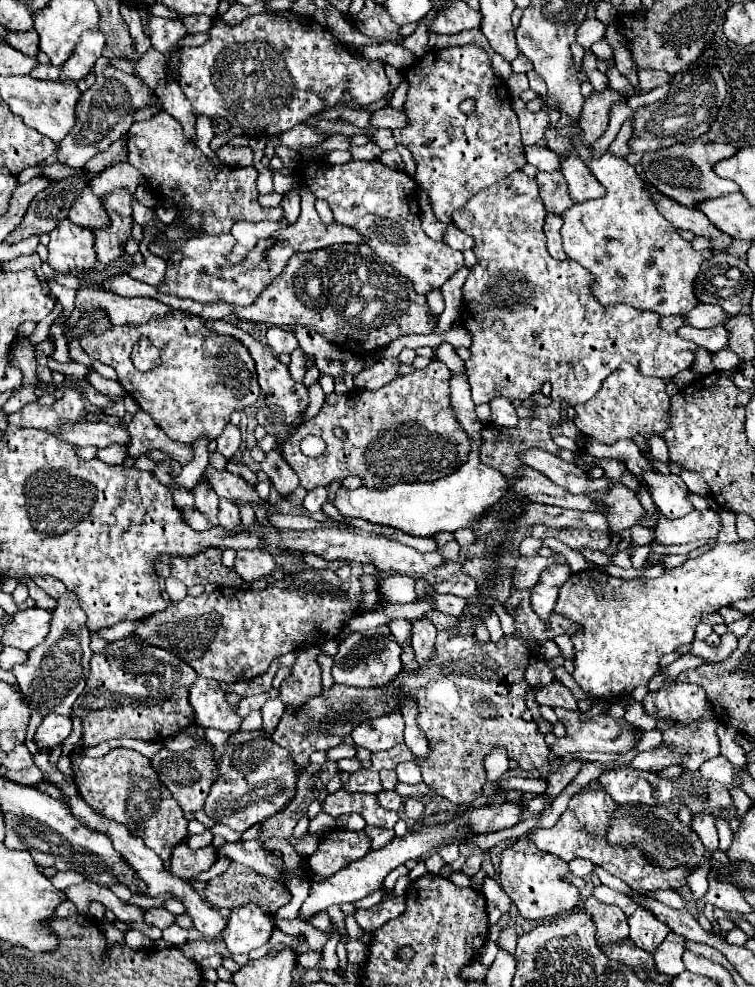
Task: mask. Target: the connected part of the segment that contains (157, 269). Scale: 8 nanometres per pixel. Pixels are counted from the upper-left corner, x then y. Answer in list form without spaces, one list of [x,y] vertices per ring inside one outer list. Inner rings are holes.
[[[143,248],[143,262],[141,264],[131,262],[127,268],[127,274],[135,280],[157,286],[157,284],[161,284],[163,274],[165,274],[165,260],[159,256],[153,256],[147,248]]]

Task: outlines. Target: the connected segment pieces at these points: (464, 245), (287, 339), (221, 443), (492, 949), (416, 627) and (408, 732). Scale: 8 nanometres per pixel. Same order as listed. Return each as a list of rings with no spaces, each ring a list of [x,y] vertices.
[[[447,224],[447,230],[443,232],[443,240],[455,248],[455,250],[467,250],[473,248],[473,238],[467,236],[465,232],[461,232],[455,224]]]
[[[271,326],[271,328],[267,330],[267,342],[269,342],[269,346],[273,348],[275,354],[283,354],[283,352],[291,354],[293,350],[299,348],[299,342],[297,342],[297,338],[293,336],[293,332],[291,332],[291,330],[277,328],[277,326]]]
[[[229,422],[225,426],[225,430],[221,432],[221,436],[217,438],[217,450],[225,458],[231,458],[239,448],[241,448],[241,430],[239,430],[239,426]]]
[[[487,942],[485,948],[481,950],[481,954],[479,954],[475,960],[477,960],[479,964],[491,968],[491,964],[493,964],[493,960],[495,960],[495,954],[497,954],[497,946],[495,946],[493,942]]]
[[[415,618],[413,620],[413,650],[417,656],[417,664],[427,664],[429,658],[433,658],[433,646],[435,646],[437,630],[429,622],[429,618]]]
[[[405,722],[405,744],[417,756],[425,756],[429,752],[429,742],[425,740],[425,734],[419,730],[417,722]]]

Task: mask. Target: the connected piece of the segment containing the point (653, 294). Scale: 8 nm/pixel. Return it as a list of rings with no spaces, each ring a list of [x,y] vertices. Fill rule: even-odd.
[[[573,132],[573,146],[581,160],[587,164],[591,174],[605,186],[607,194],[599,200],[577,204],[567,208],[563,218],[563,249],[567,258],[579,262],[593,274],[591,294],[597,298],[601,306],[611,304],[627,304],[639,310],[657,312],[657,314],[689,314],[697,304],[695,296],[695,278],[701,270],[701,262],[713,256],[711,250],[697,252],[693,250],[691,242],[683,240],[677,230],[657,212],[653,202],[649,200],[649,192],[643,188],[643,180],[639,178],[635,166],[627,162],[627,158],[615,156],[613,152],[603,152],[601,158],[595,158],[593,148],[581,140],[581,132]]]

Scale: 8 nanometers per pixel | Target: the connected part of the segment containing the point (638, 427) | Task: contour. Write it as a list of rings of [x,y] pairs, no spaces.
[[[621,364],[609,380],[601,386],[597,396],[587,404],[575,404],[575,426],[587,438],[595,438],[601,444],[615,444],[619,440],[631,440],[635,436],[645,438],[645,452],[649,452],[649,440],[661,436],[665,428],[671,426],[671,398],[665,392],[665,382],[661,378],[645,376],[631,364]]]

